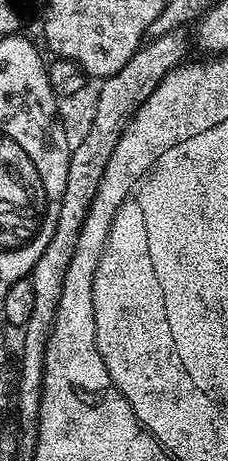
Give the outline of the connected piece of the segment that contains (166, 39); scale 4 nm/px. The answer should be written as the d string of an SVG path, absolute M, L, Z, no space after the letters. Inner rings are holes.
M180 34L156 36L147 39L141 48L124 62L124 66L116 74L105 77L97 85L100 90L100 102L96 104L96 118L92 120L92 130L88 130L84 142L76 146L70 154L68 162L68 178L64 182L64 198L60 198L60 214L56 214L56 230L52 230L52 238L48 238L48 246L44 246L44 254L36 258L36 266L31 270L28 279L32 282L35 292L32 305L32 318L28 318L26 327L21 329L22 361L16 366L16 390L18 386L18 440L30 440L30 444L38 441L38 423L40 422L40 402L44 386L44 358L48 338L52 334L52 326L56 322L56 310L60 306L60 294L64 291L64 274L68 274L68 266L72 262L72 254L76 254L76 242L80 239L80 230L84 227L84 218L88 218L88 210L92 206L92 198L96 198L96 189L100 187L100 178L104 178L104 169L108 166L112 154L116 151L116 142L120 142L120 134L125 130L126 123L140 110L140 106L160 86L166 73L183 63L182 55L186 52L186 42Z

